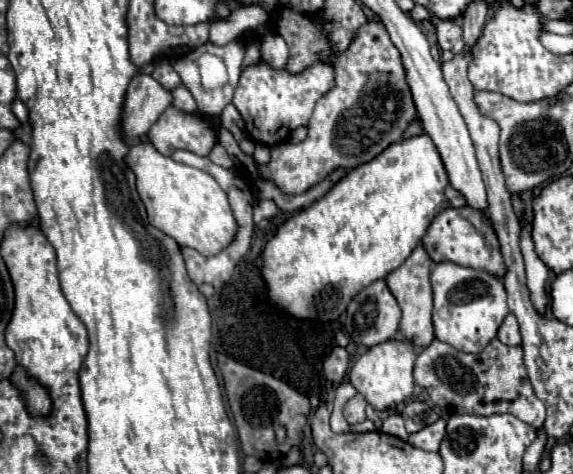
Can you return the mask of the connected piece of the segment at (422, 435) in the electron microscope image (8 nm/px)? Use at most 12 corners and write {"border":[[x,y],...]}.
{"border":[[445,420],[409,434],[409,444],[437,452]]}

